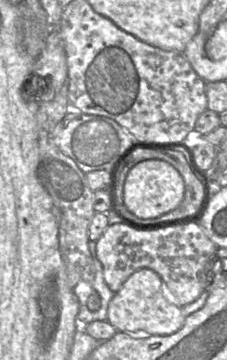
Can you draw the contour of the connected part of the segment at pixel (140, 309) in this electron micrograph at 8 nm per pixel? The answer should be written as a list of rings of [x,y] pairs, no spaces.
[[[142,268],[134,272],[128,279],[123,283],[119,291],[117,291],[113,298],[111,299],[109,305],[108,305],[108,311],[107,311],[107,320],[108,322],[113,325],[118,332],[126,332],[126,333],[136,333],[139,334],[141,332],[146,333],[147,335],[171,335],[180,330],[184,324],[185,321],[185,316],[182,313],[182,310],[179,306],[176,304],[172,303],[171,301],[168,300],[168,296],[170,296],[170,292],[167,289],[166,284],[164,281],[161,279],[161,277],[152,269],[149,268]]]

